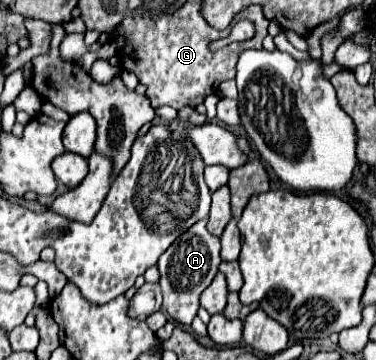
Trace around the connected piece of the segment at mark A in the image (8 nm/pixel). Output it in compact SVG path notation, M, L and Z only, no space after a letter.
M207 219L197 221L189 227L173 245L159 257L159 271L161 271L161 289L163 289L163 309L175 319L179 325L189 327L193 317L199 309L199 295L201 291L213 281L217 267L221 263L221 245L219 239L207 231Z

